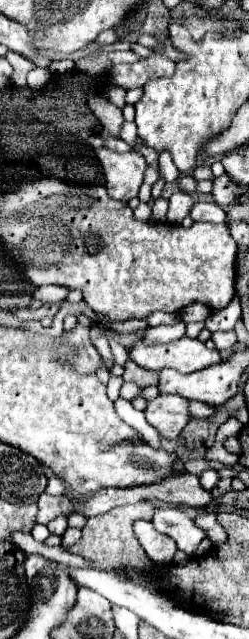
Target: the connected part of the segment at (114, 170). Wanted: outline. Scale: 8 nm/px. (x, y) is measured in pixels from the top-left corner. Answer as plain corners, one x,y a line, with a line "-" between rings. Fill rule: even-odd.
104,146
94,148
94,154
104,168
108,194
122,202
128,202
130,198
134,198
138,194
138,188
144,180
144,172
148,168
146,158
136,150
118,154

